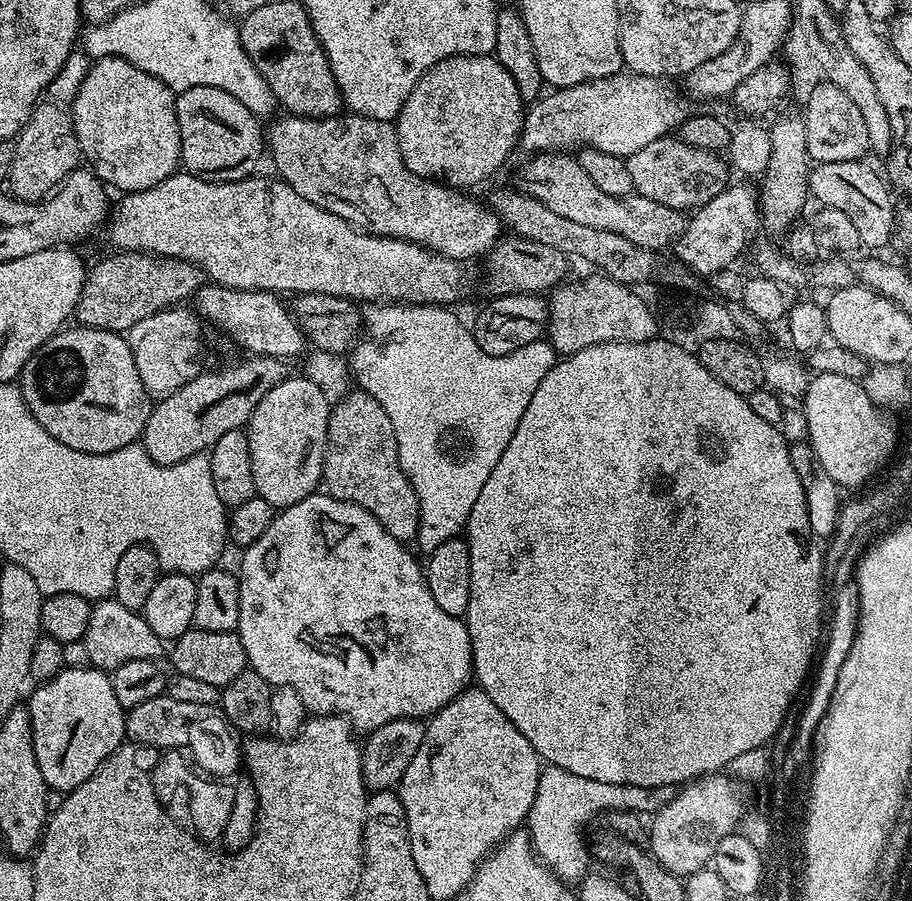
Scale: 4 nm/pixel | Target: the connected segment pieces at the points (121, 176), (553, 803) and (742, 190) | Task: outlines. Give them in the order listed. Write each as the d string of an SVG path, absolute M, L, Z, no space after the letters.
M117 56L99 57L89 67L70 106L70 115L83 159L105 185L113 184L120 194L150 190L150 186L158 186L158 182L170 178L181 167L176 97L177 93L161 80Z
M547 765L541 769L534 803L526 821L533 851L559 878L570 884L579 883L587 877L588 866L592 863L587 839L584 840L581 834L592 820L614 811L655 815L675 798L677 791L675 785L644 787L598 782L597 779L572 774L562 767Z
M733 183L731 186L722 189L714 198L710 198L710 202L706 202L701 208L695 209L691 213L692 220L690 216L684 231L680 234L680 239L675 241L675 259L683 262L697 277L704 276L704 278L710 278L714 274L714 270L733 267L737 263L736 259L747 250L748 243L755 238L756 231L761 231L762 217L760 215L757 189L754 190L748 185L751 183L740 183L744 184Z

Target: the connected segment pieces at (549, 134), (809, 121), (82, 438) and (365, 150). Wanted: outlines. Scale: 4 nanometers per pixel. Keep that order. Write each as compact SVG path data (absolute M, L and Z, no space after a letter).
M621 70L614 76L549 91L547 94L541 95L540 99L525 111L524 127L520 129L518 141L519 147L525 148L528 154L535 154L576 150L581 146L587 146L611 156L625 158L633 156L635 152L642 150L642 146L650 146L650 142L675 133L681 122L688 119L690 109L688 109L687 98L689 99L689 97L683 91L680 93L672 84L675 83L668 78L639 76L636 72Z
M827 82L819 83L809 90L808 101L802 109L809 161L825 164L864 160L870 152L870 130L866 130L862 110L858 110L858 105L846 94L842 94L838 86Z
M83 326L65 327L49 338L22 366L18 387L26 406L47 432L58 442L90 454L110 454L137 443L144 435L146 418L150 418L154 403L138 376L125 337L118 332Z
M291 114L281 117L281 120L273 119L272 129L269 127L266 132L266 144L276 163L275 175L298 190L306 202L322 206L322 210L330 210L330 214L338 214L338 218L350 222L358 229L371 232L373 236L409 240L431 252L461 262L468 262L471 256L483 257L501 239L500 219L487 203L480 201L479 204L468 197L471 195L467 191L450 188L446 184L414 174L414 170L402 162L395 123L355 114L327 116L324 120Z

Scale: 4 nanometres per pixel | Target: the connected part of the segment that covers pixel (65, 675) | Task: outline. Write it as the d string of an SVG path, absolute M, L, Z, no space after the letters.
M91 666L83 667L64 667L52 680L43 681L37 687L40 689L36 688L26 700L26 707L32 719L34 758L38 758L38 770L42 770L42 778L53 793L67 794L82 786L82 782L86 782L86 778L90 778L90 774L94 774L94 770L102 766L104 759L126 740L126 710L114 694L109 673Z

